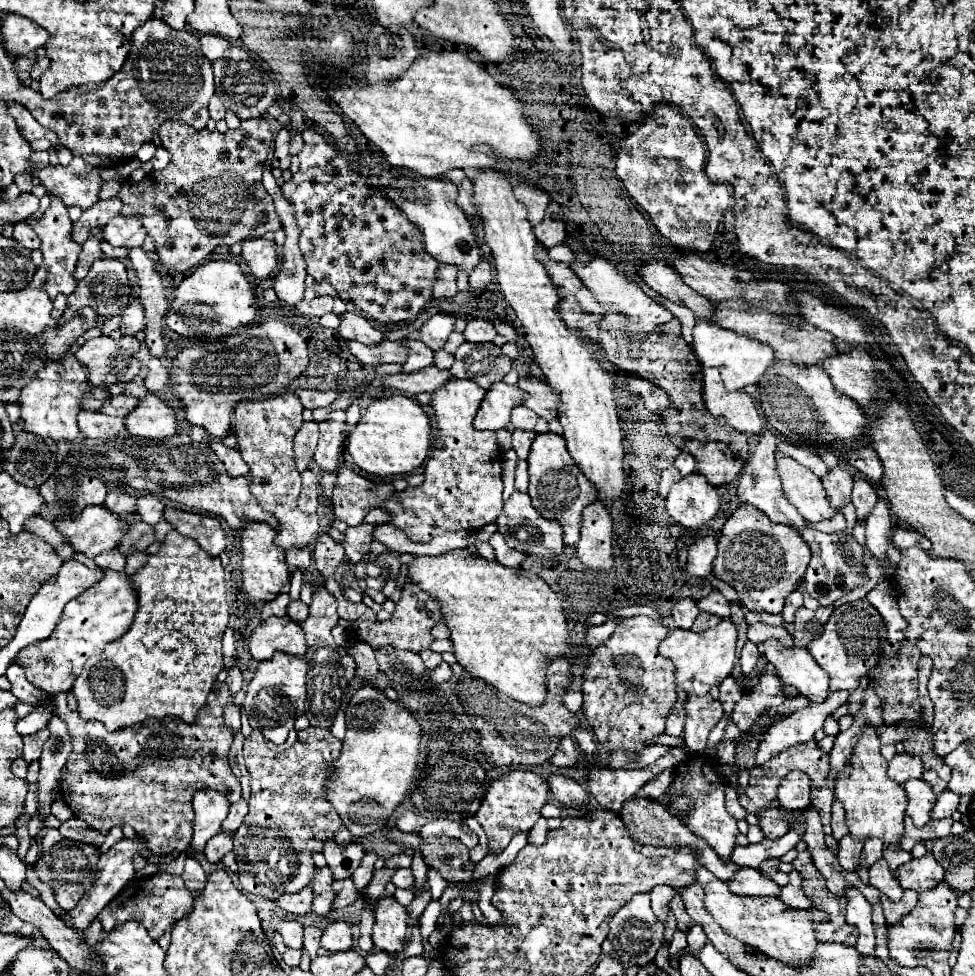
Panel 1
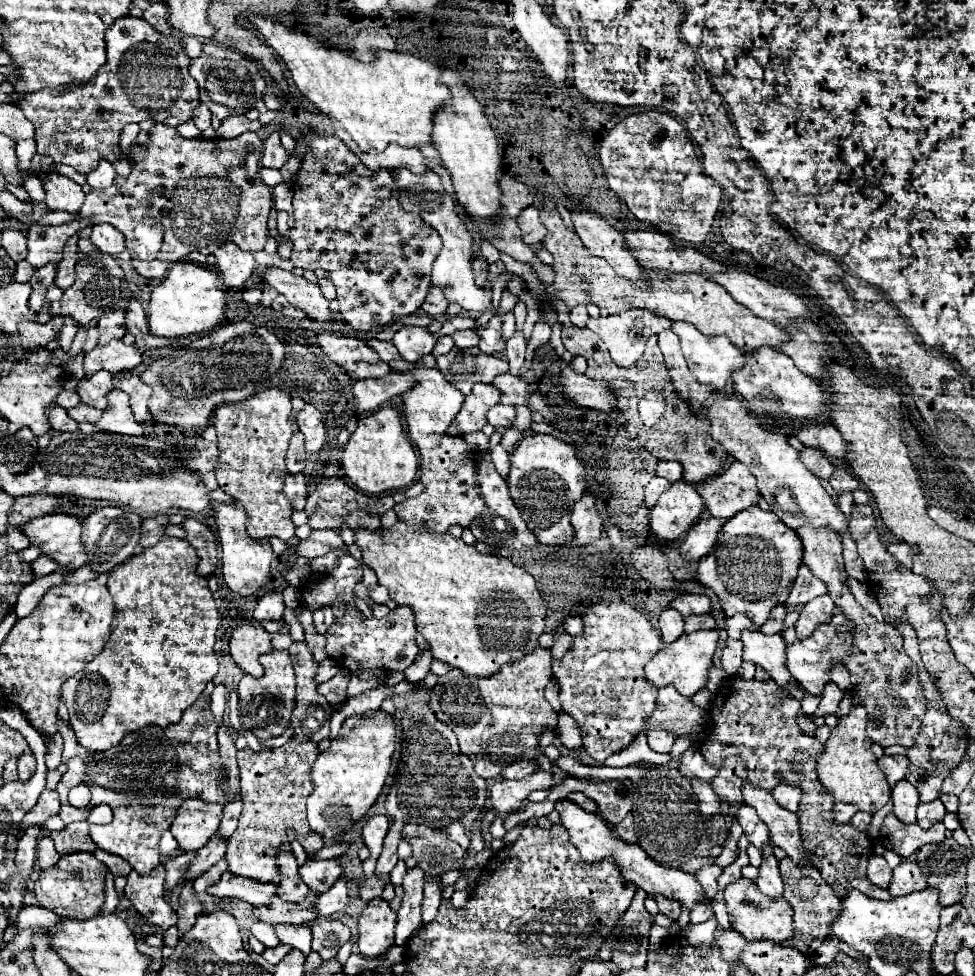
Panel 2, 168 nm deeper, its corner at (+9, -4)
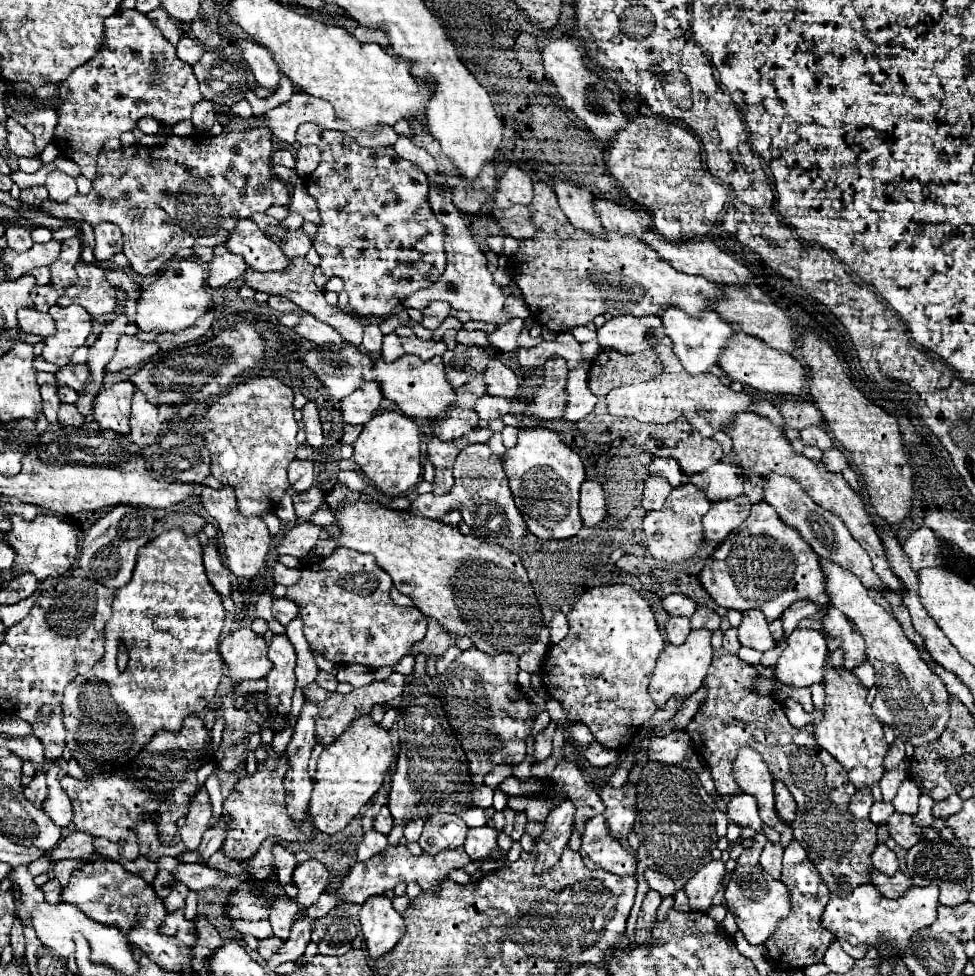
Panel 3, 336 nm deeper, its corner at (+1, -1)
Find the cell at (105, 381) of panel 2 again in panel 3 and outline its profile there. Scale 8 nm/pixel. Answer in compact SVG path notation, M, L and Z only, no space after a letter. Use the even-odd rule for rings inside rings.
M65 365L57 371L57 381L61 385L73 387L79 393L85 391L85 385L87 385L89 377L91 377L91 373L89 373L87 365Z

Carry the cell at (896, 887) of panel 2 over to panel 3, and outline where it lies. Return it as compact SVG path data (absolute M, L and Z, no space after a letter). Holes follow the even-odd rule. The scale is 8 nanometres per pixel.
M875 871L873 877L871 877L871 881L873 881L873 885L875 885L885 897L889 897L889 899L897 899L897 897L901 897L905 891L909 891L909 889L913 887L911 877L907 877L907 875L901 873L901 871L897 871L893 877L887 877L887 875Z

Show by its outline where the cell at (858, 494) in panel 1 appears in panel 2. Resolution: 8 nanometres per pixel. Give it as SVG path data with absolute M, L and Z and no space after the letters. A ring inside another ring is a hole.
M835 468L835 472L831 474L831 488L835 490L835 492L839 492L839 494L843 494L843 492L853 492L857 486L859 486L859 482L847 472L847 470L841 470L841 468Z

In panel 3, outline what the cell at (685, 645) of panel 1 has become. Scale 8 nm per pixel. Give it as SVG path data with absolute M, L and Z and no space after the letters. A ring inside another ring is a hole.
M697 629L697 631L689 633L689 637L683 645L679 645L679 647L665 645L665 649L661 651L661 655L657 659L657 667L655 667L655 673L649 683L649 693L657 705L663 705L669 697L675 697L675 695L689 697L701 687L701 683L707 675L707 669L711 665L711 657L713 657L711 635L713 633L707 629Z

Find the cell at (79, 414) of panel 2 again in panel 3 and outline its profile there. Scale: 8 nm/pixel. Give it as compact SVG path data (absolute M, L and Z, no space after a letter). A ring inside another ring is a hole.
M61 405L59 409L59 423L61 425L81 425L85 421L85 415L79 415L77 405Z

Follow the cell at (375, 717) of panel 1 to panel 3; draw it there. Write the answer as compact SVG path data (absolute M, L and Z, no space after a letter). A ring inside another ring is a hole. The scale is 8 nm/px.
M371 715L355 719L351 729L339 735L319 755L315 787L309 801L309 813L315 821L315 827L329 835L345 829L345 825L349 825L361 807L379 791L393 765L393 759L395 753L389 731L375 723Z

